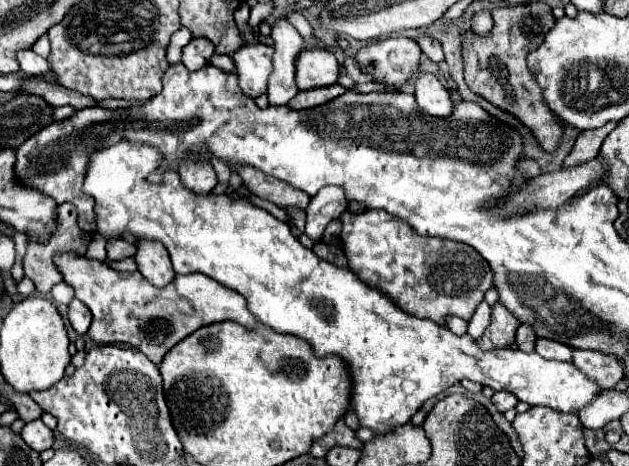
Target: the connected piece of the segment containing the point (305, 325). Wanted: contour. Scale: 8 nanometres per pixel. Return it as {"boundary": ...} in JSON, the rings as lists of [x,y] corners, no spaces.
{"boundary":[[[118,141],[116,145],[110,145],[110,147],[104,147],[104,149],[98,149],[90,155],[90,161],[88,161],[88,167],[86,167],[86,175],[84,175],[84,185],[82,185],[82,191],[86,195],[90,195],[94,201],[96,201],[96,225],[98,225],[98,233],[104,235],[106,239],[120,239],[124,231],[132,233],[138,241],[142,239],[152,239],[152,241],[160,241],[168,253],[170,253],[170,259],[172,259],[172,265],[174,265],[174,271],[176,273],[204,273],[212,279],[216,279],[218,283],[222,283],[224,287],[240,293],[244,299],[246,299],[246,305],[250,309],[250,313],[254,313],[254,317],[258,321],[262,321],[264,325],[272,327],[274,331],[278,333],[288,333],[288,335],[298,335],[302,339],[306,339],[312,347],[314,347],[314,353],[318,357],[322,355],[340,355],[342,359],[346,359],[348,363],[348,369],[354,377],[354,387],[352,387],[352,411],[358,415],[360,419],[360,425],[362,427],[370,427],[376,431],[376,435],[382,435],[382,433],[388,433],[390,429],[394,429],[396,425],[404,425],[412,419],[412,415],[422,407],[424,401],[428,401],[430,397],[436,397],[438,393],[442,393],[444,389],[452,387],[454,383],[460,383],[462,379],[470,379],[470,381],[476,381],[480,385],[488,385],[492,387],[494,391],[510,391],[512,395],[516,395],[520,401],[536,407],[536,405],[546,405],[554,411],[560,411],[560,413],[576,413],[578,409],[582,409],[584,405],[588,405],[588,401],[594,399],[596,393],[600,393],[602,389],[598,385],[594,385],[584,373],[578,373],[578,369],[574,369],[574,365],[570,363],[564,363],[564,361],[550,361],[550,359],[544,359],[544,357],[538,357],[536,353],[524,353],[524,351],[518,351],[518,349],[510,349],[510,347],[500,347],[500,349],[492,349],[492,351],[484,351],[476,339],[472,339],[468,333],[466,335],[454,335],[450,329],[430,321],[430,319],[418,319],[410,313],[404,313],[400,307],[396,307],[388,297],[380,295],[378,291],[374,289],[368,289],[366,283],[362,283],[352,271],[348,269],[340,269],[336,267],[334,263],[328,263],[328,261],[322,261],[320,257],[316,257],[310,249],[306,249],[292,233],[290,233],[290,225],[286,221],[280,221],[276,219],[272,213],[264,211],[262,207],[250,203],[248,199],[240,197],[240,199],[230,199],[230,195],[222,193],[222,195],[214,195],[214,193],[208,193],[208,195],[196,195],[194,191],[190,193],[190,189],[186,189],[186,185],[180,181],[180,175],[176,171],[170,173],[170,169],[164,171],[162,175],[162,181],[160,183],[150,183],[146,177],[154,171],[158,171],[162,165],[162,157],[160,157],[160,151],[158,147],[154,149],[154,145],[148,145],[148,143],[132,143],[132,141]]]}

